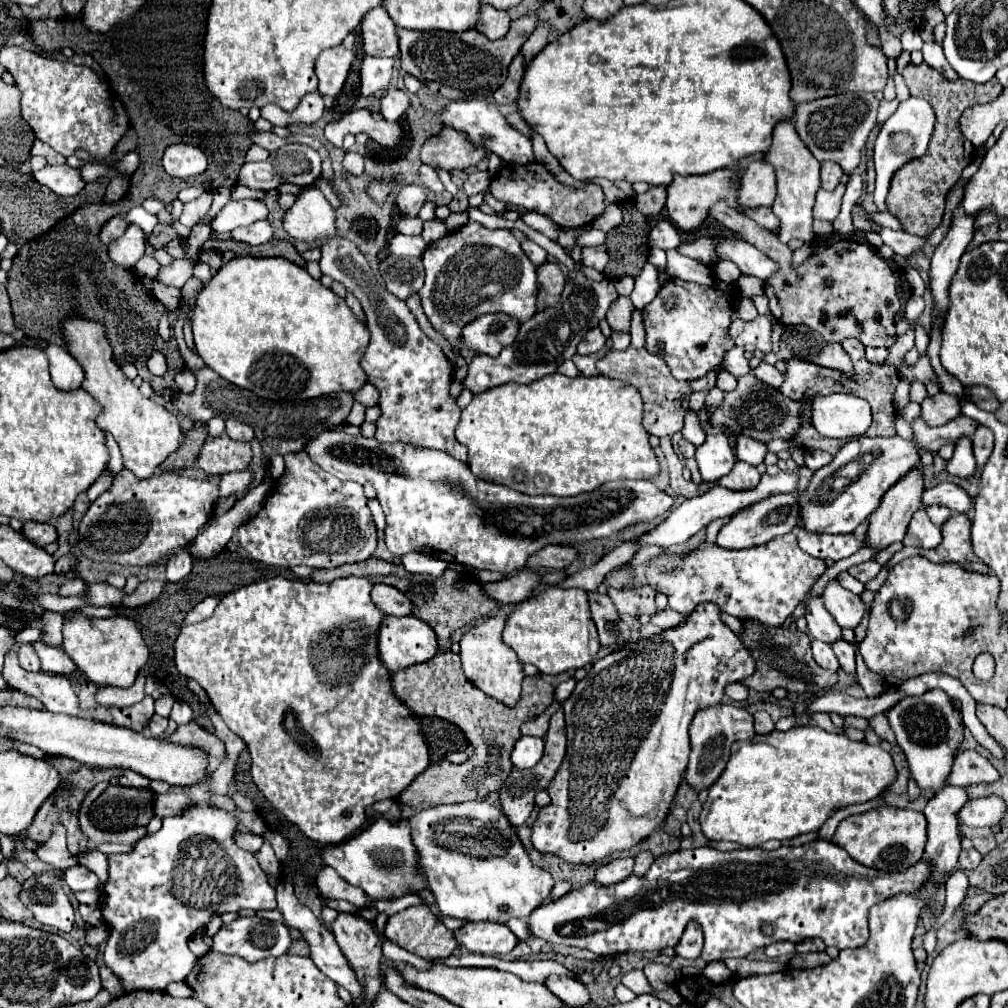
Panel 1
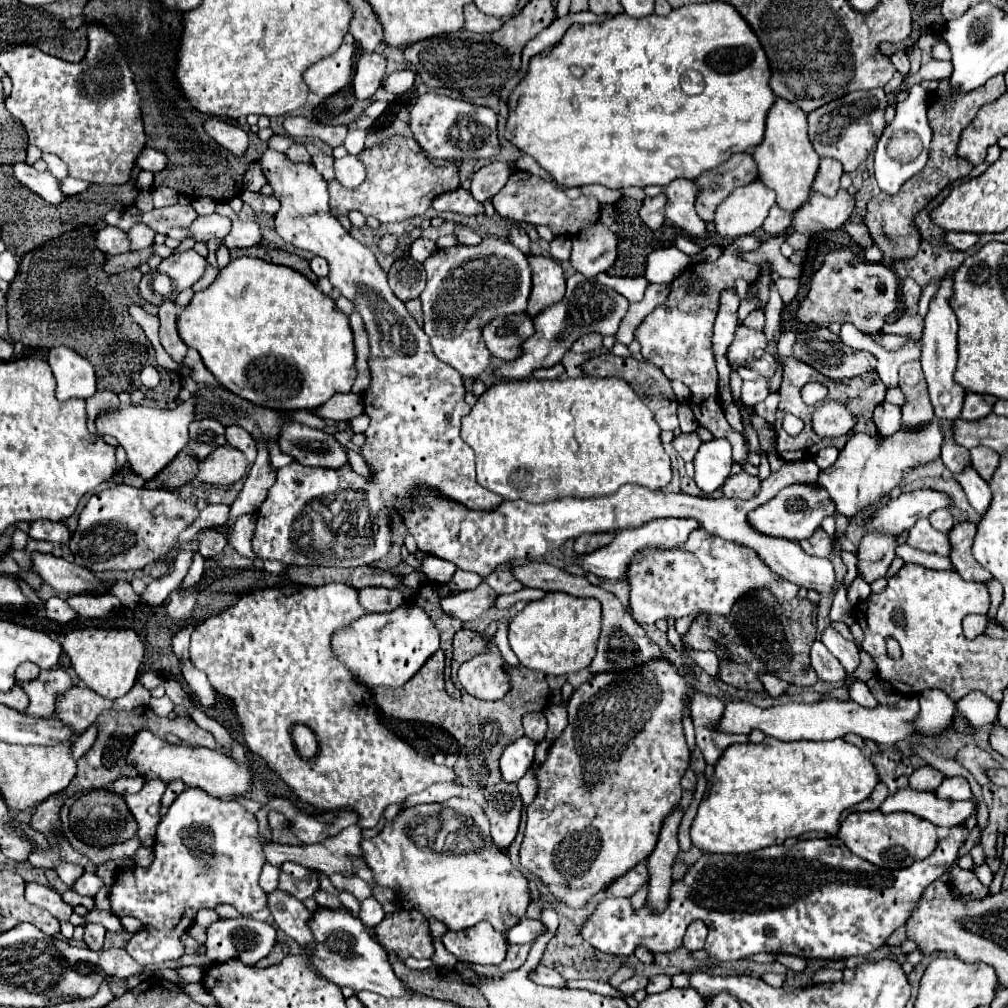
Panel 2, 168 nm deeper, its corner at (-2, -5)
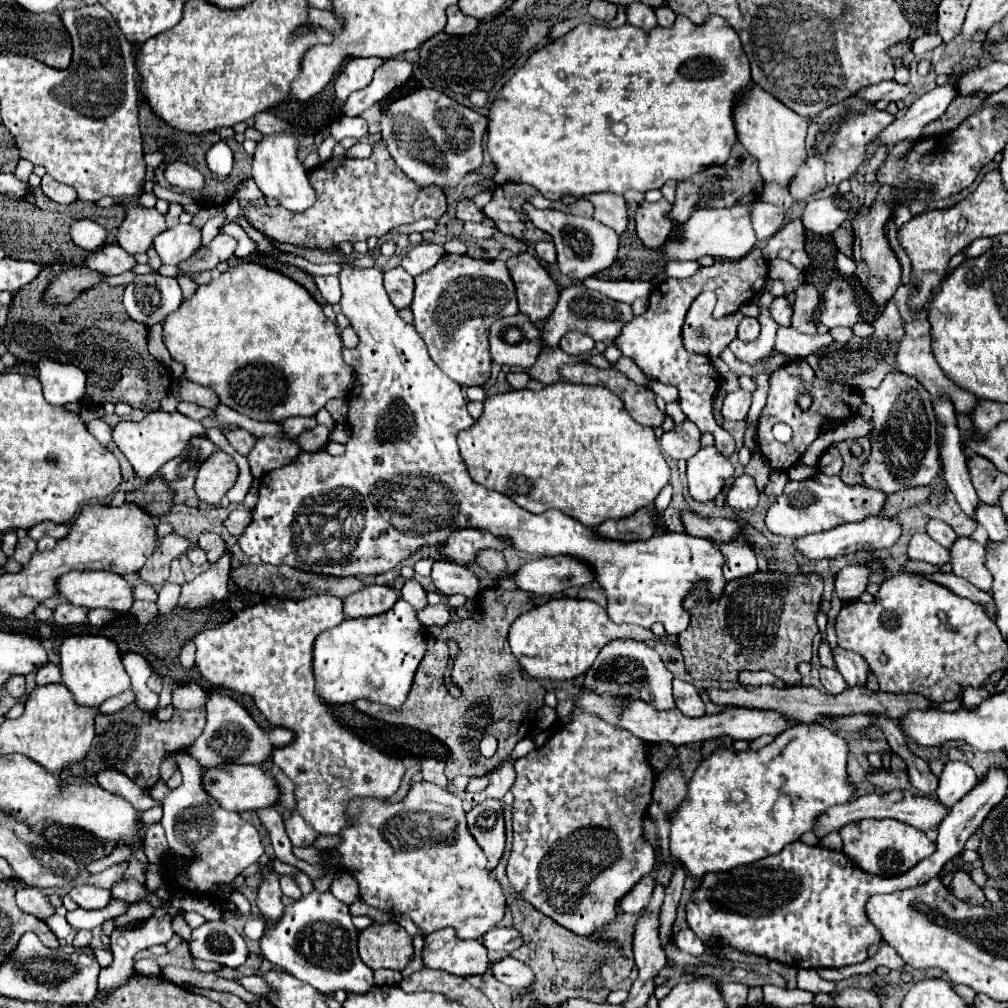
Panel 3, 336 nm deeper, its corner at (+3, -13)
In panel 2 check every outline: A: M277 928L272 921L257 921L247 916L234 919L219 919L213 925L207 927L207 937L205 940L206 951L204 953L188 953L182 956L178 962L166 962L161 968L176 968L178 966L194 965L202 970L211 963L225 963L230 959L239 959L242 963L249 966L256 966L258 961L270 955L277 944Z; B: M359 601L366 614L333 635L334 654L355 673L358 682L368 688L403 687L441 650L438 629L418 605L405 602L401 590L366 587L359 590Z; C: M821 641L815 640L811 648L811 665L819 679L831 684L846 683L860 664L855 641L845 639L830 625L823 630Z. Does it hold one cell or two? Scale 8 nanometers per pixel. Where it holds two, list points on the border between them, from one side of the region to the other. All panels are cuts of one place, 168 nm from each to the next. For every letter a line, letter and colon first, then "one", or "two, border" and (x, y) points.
A: one
B: two, border (405, 602), (388, 612), (369, 612), (366, 614)
C: two, border (821, 641), (835, 658), (849, 675)

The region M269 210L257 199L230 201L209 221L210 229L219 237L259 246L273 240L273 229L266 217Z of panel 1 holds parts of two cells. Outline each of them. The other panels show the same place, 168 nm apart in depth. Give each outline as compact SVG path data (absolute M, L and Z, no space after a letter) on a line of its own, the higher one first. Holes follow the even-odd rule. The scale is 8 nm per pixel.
M257 199L230 201L209 221L210 229L219 237L230 237L232 230L266 220L269 210Z
M260 220L250 226L235 228L232 230L230 238L255 247L273 240L273 229L267 220Z

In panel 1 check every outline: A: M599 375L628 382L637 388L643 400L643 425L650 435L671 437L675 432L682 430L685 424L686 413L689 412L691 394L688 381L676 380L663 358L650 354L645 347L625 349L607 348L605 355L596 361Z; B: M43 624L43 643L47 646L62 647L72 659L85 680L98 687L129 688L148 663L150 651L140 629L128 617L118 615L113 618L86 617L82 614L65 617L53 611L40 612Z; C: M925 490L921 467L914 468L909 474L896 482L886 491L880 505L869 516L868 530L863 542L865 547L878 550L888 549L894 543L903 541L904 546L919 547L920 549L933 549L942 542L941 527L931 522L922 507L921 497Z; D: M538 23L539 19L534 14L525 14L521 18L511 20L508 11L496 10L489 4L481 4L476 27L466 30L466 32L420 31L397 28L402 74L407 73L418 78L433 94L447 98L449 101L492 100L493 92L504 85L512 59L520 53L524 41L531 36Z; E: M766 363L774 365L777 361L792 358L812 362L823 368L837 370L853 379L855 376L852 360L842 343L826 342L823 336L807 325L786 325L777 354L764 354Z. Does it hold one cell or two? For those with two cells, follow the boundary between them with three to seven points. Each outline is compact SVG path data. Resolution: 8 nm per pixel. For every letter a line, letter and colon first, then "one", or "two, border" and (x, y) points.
A: one
B: two, border (66, 617), (62, 624), (61, 646)
C: two, border (921, 507), (911, 516), (903, 541)
D: two, border (512, 20), (507, 32), (497, 39), (489, 39), (474, 28)
E: one

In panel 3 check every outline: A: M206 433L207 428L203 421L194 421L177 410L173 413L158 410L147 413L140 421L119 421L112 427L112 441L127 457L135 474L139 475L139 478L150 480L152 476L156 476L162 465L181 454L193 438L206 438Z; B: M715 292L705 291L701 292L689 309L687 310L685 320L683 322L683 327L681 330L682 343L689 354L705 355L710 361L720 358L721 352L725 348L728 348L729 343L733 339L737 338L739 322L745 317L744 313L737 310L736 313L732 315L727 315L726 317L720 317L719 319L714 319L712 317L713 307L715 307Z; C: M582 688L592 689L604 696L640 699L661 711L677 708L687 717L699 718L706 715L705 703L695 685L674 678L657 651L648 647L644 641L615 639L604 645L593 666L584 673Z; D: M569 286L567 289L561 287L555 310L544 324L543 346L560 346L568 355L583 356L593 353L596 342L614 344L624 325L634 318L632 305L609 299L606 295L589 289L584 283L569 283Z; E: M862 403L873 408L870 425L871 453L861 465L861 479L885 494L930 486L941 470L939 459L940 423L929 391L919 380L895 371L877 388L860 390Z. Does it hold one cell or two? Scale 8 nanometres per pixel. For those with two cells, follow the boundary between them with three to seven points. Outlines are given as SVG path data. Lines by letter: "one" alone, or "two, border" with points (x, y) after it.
A: one
B: one
C: two, border (674, 678), (671, 682), (671, 692), (676, 707)
D: two, border (595, 342), (583, 332), (570, 330), (559, 341), (560, 345)
E: one

